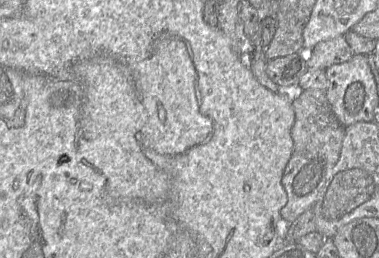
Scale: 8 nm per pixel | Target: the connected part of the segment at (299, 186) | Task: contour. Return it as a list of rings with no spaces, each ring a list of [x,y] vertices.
[[[304,90],[293,100],[292,107],[295,112],[295,122],[291,129],[293,153],[282,177],[287,203],[280,211],[282,219],[288,223],[292,223],[315,205],[326,180],[339,160],[346,129],[333,113],[326,91]]]

